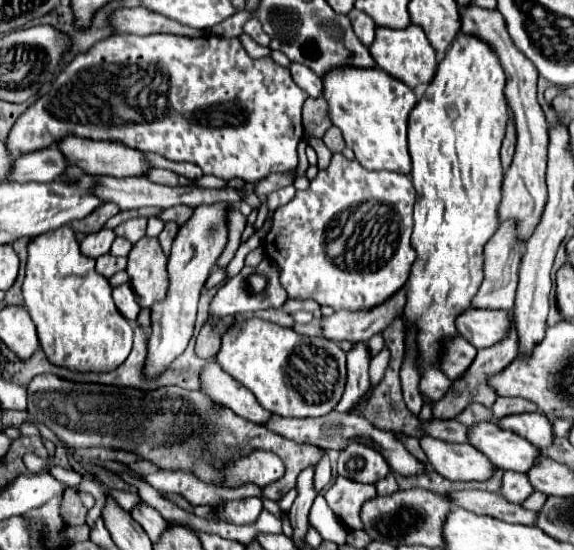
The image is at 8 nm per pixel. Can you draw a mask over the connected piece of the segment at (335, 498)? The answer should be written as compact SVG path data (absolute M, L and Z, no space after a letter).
M337 477L337 481L323 493L327 505L333 509L333 513L345 523L349 531L363 529L361 523L361 507L369 499L377 497L377 491L373 485L353 483L345 477Z

